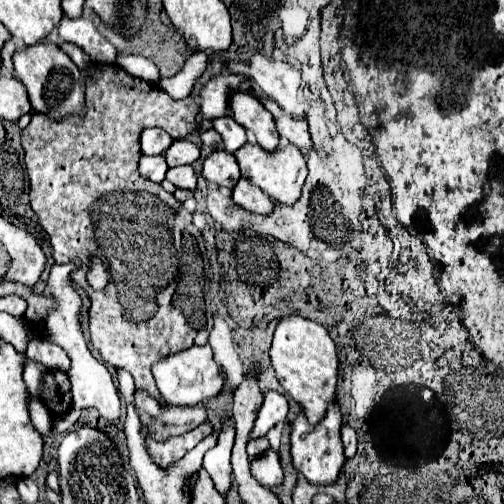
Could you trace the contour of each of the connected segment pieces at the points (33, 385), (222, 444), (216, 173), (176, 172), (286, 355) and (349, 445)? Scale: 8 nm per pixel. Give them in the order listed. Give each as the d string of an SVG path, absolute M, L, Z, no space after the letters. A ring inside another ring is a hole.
M27 360L25 362L25 372L23 372L23 382L27 384L27 390L39 400L39 388L41 388L41 376L47 372L47 368L39 362Z
M227 420L223 424L223 432L219 434L217 446L209 450L203 458L203 470L211 476L221 496L227 496L227 492L233 488L233 472L231 472L231 460L229 460L233 438L235 438L235 426L233 426L233 420Z
M213 152L209 158L205 158L201 176L205 180L209 180L217 186L229 188L229 190L233 190L235 182L239 182L239 178L241 178L237 160L229 152Z
M191 166L169 168L167 180L173 182L177 188L183 188L183 190L195 190L195 186L197 186L197 178L195 178L195 172Z
M297 314L283 318L273 334L271 364L283 390L289 396L293 396L293 400L297 400L299 406L303 406L307 420L311 424L317 424L325 416L327 406L335 400L337 392L339 362L337 362L337 348L329 332L321 324L301 318Z
M343 426L341 428L341 440L343 440L343 446L345 446L345 458L353 458L355 452L357 452L357 434L353 428L349 426Z

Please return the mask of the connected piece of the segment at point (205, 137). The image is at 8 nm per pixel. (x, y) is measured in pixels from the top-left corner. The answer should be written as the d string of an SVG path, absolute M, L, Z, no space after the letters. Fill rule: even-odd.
M205 130L205 132L201 132L201 142L203 142L205 146L209 146L211 150L223 150L223 140L221 140L221 136L219 136L215 130Z

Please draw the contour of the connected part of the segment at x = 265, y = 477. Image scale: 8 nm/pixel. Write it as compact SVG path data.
M267 450L265 454L251 460L251 474L255 480L267 488L273 488L283 482L283 470L281 462L275 450Z

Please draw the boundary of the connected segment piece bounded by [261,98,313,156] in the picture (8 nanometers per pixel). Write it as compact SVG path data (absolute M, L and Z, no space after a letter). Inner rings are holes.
M261 98L261 104L273 114L273 118L277 122L279 136L285 138L289 144L297 146L307 156L309 150L313 148L311 136L309 136L309 130L307 130L307 122L299 120L299 118L291 118L289 114L283 112L283 108L277 102L273 102L269 98Z

